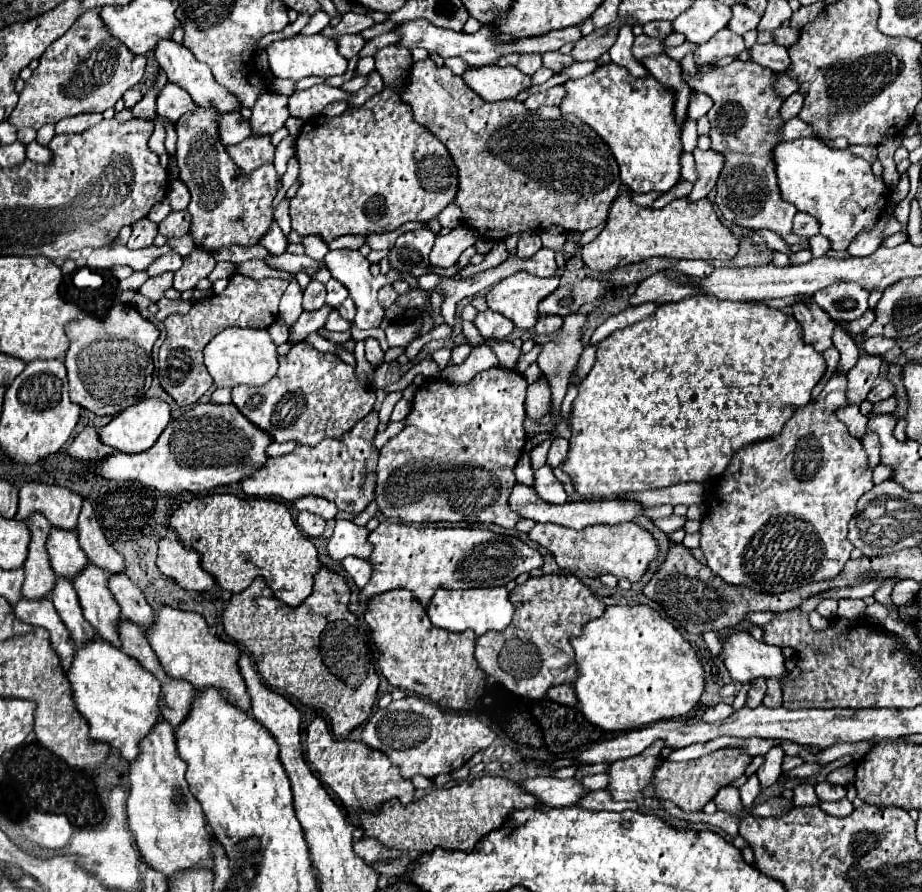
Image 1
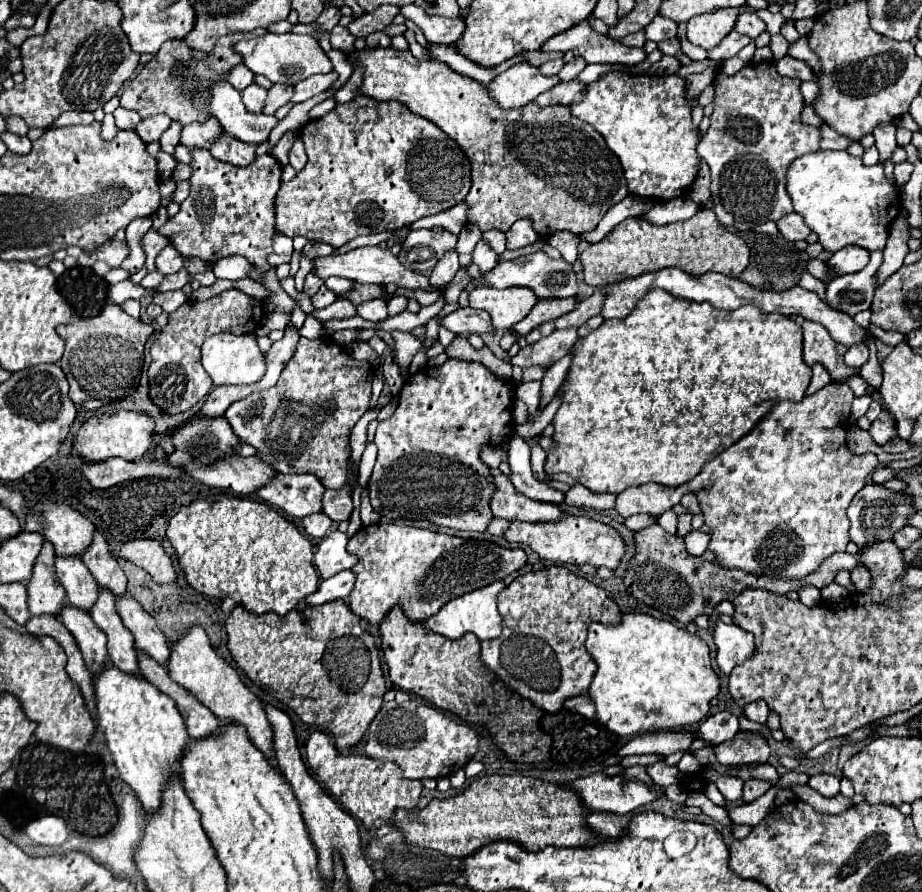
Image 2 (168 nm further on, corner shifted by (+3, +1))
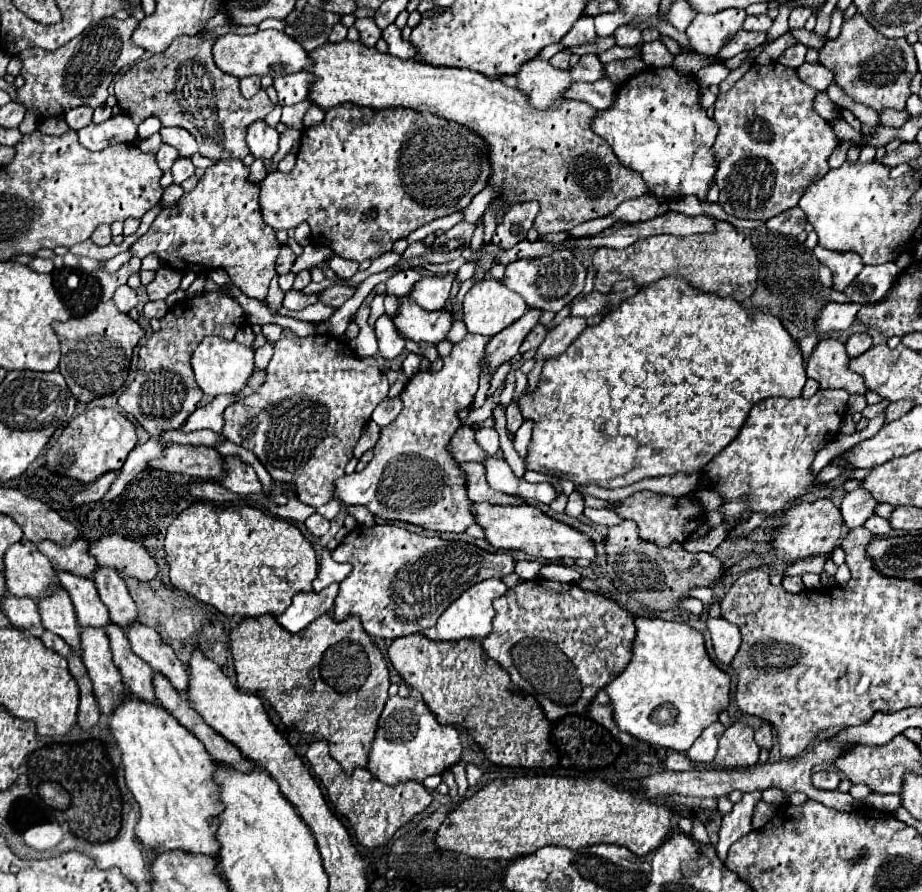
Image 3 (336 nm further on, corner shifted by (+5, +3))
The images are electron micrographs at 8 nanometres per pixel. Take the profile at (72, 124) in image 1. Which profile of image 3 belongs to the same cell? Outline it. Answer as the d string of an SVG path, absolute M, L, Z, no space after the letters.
M76 107L66 113L66 121L74 131L78 131L78 129L92 123L92 113L94 113L92 107Z

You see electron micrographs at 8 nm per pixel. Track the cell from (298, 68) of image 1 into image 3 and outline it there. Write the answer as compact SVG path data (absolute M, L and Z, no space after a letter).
M268 29L268 31L256 31L254 35L228 33L224 37L218 37L216 43L214 43L214 47L212 47L212 55L214 55L216 65L224 73L234 75L238 79L250 77L250 75L270 75L270 77L278 77L278 75L298 73L306 65L312 65L312 59L300 47L300 43L292 41L286 33L272 31L272 29Z

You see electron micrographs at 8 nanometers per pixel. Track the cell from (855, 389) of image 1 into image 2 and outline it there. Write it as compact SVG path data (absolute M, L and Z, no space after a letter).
M852 345L848 349L848 353L844 355L844 361L846 361L846 365L860 369L868 361L868 347L866 345Z

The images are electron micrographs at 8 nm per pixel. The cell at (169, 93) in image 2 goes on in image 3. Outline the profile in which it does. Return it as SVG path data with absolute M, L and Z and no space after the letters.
M200 35L176 37L166 51L136 61L118 77L114 93L120 109L134 123L142 123L146 117L158 117L162 125L186 129L198 141L200 155L212 161L244 159L248 155L244 131L258 119L265 119L275 105L262 89L250 101L240 95L238 79L224 75L212 59L214 41L216 39L204 41Z

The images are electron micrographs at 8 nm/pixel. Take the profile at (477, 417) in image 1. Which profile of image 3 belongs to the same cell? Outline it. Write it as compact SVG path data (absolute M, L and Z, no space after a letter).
M468 333L460 343L452 347L452 353L444 357L444 367L438 373L420 371L408 381L408 385L404 387L400 395L404 403L402 413L396 417L396 421L382 427L380 441L374 447L374 459L366 465L364 471L336 479L334 493L332 493L334 499L340 499L344 507L362 505L372 515L384 521L404 521L404 523L412 523L428 531L462 533L466 531L468 525L474 523L474 517L470 515L472 501L468 499L466 487L464 487L464 473L460 471L452 455L448 453L448 441L452 439L456 429L462 425L456 411L468 409L474 401L474 393L478 389L480 359L484 357L486 343L488 339L484 339L484 335Z

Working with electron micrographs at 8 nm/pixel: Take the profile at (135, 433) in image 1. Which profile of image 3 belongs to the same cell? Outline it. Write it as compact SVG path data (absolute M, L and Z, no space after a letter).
M90 409L78 417L74 417L58 441L48 447L46 467L54 475L72 477L82 483L92 483L100 475L108 471L118 471L128 457L128 453L136 445L136 429L134 425L116 409Z

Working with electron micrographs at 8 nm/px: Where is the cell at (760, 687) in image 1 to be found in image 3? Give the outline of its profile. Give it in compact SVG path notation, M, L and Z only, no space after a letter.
M764 725L762 729L758 729L754 739L756 739L756 743L758 743L762 749L768 749L768 751L770 751L770 749L774 747L774 739L772 739L772 733L770 733L770 727L768 727L768 725Z

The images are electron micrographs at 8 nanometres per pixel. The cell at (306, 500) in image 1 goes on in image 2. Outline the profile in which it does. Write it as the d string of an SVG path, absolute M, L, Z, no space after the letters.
M278 475L258 495L290 517L306 517L322 511L324 485L314 475Z

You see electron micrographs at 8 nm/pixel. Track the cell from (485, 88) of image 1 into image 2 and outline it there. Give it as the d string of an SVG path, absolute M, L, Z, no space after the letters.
M518 63L506 69L504 73L496 75L486 85L486 91L490 91L490 99L494 99L494 103L504 109L512 109L530 103L534 97L548 91L558 81L558 77L544 77L538 67Z

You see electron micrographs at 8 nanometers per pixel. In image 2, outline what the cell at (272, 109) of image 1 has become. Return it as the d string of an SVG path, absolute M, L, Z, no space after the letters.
M252 83L242 91L242 99L244 99L244 105L246 105L246 109L250 113L260 115L262 109L264 109L264 101L266 101L266 89L256 85L256 83Z

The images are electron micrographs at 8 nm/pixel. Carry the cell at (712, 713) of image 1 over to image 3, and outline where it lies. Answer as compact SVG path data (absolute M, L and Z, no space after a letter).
M714 723L708 729L702 731L702 735L696 739L696 743L688 749L688 757L694 763L704 763L710 765L714 761L716 749L718 749L718 739L724 733L724 725L722 723Z

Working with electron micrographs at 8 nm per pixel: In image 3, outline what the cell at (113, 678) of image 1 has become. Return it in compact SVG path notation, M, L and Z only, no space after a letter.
M128 695L128 699L110 715L110 729L122 751L126 785L140 805L140 821L136 825L138 841L152 853L184 849L184 853L200 853L216 859L220 851L216 839L218 825L210 823L210 819L218 817L224 811L224 805L218 801L218 785L214 781L216 765L208 751L204 751L204 745L192 733L184 731L164 707L158 703L144 703L132 695Z

